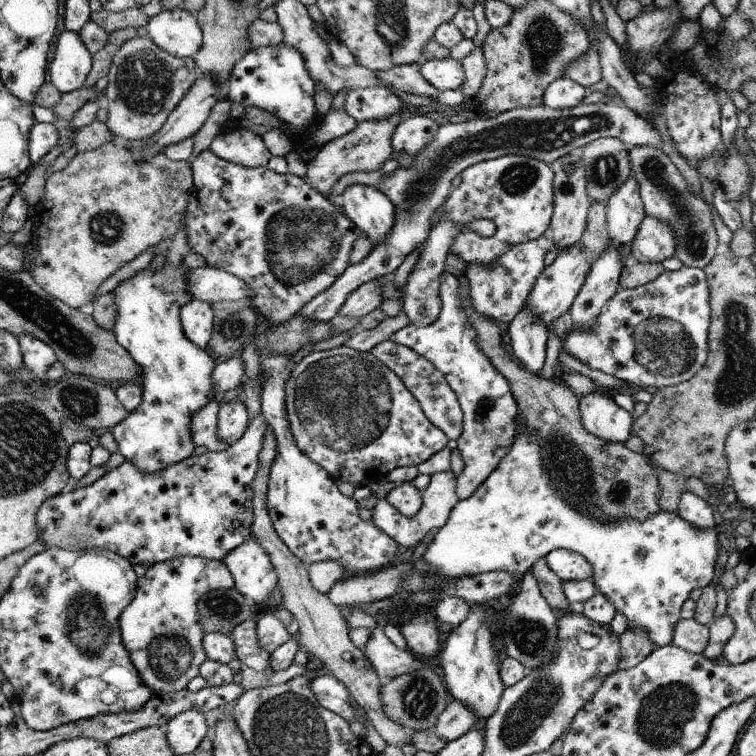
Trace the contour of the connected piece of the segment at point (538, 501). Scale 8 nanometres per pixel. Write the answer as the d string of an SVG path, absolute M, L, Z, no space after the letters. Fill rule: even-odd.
M518 428L518 433L510 452L502 458L498 468L474 491L472 496L458 501L452 508L448 522L428 544L424 562L440 574L442 580L454 582L464 576L474 576L490 571L502 571L513 574L517 579L530 571L532 564L547 556L554 549L566 548L578 552L592 564L593 583L615 606L618 614L624 614L630 630L644 630L656 647L672 643L674 626L681 618L681 608L690 599L690 592L695 588L705 588L714 583L718 563L725 553L720 535L710 530L698 530L688 524L679 514L660 511L648 520L614 520L600 522L596 518L580 514L576 508L568 506L558 492L554 490L548 470L542 464L542 446L540 438L534 432Z

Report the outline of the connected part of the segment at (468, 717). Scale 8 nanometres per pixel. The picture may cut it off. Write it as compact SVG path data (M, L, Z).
M450 699L447 707L438 716L437 724L434 724L432 731L438 738L446 740L447 743L464 736L474 724L476 714L466 704L458 700Z

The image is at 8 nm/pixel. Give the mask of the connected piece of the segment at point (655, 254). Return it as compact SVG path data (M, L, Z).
M645 216L632 240L630 252L632 252L632 261L648 264L662 263L674 257L676 234L666 222Z

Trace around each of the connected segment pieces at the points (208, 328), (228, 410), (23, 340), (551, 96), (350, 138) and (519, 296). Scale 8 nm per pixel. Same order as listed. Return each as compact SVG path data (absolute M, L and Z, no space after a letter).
M200 299L186 302L181 309L181 323L190 342L194 342L198 348L208 348L216 324L211 303Z
M245 400L219 403L218 438L230 445L238 441L245 434L249 426L249 416L244 404Z
M22 334L18 340L23 356L23 365L32 372L32 376L35 376L37 381L45 381L48 368L57 361L57 354L53 347L44 344L30 334Z
M561 77L546 88L543 94L543 104L554 110L566 110L578 106L584 100L586 89L578 82L568 77Z
M390 116L390 118L382 118L382 120L366 120L366 122L359 122L358 126L346 134L346 136L338 137L327 142L321 149L319 149L316 158L307 163L307 172L304 179L310 186L314 187L332 204L340 207L340 197L332 196L334 185L344 174L348 172L370 172L381 170L383 165L392 157L393 148L391 144L392 132L396 125L400 123L404 117Z
M542 235L536 240L513 246L504 256L492 262L492 268L468 264L463 277L470 284L470 300L474 310L486 318L492 318L495 322L504 322L504 324L512 322L518 310L524 308L526 298L534 288L538 276L545 269L546 254L556 250L556 244L548 236Z

